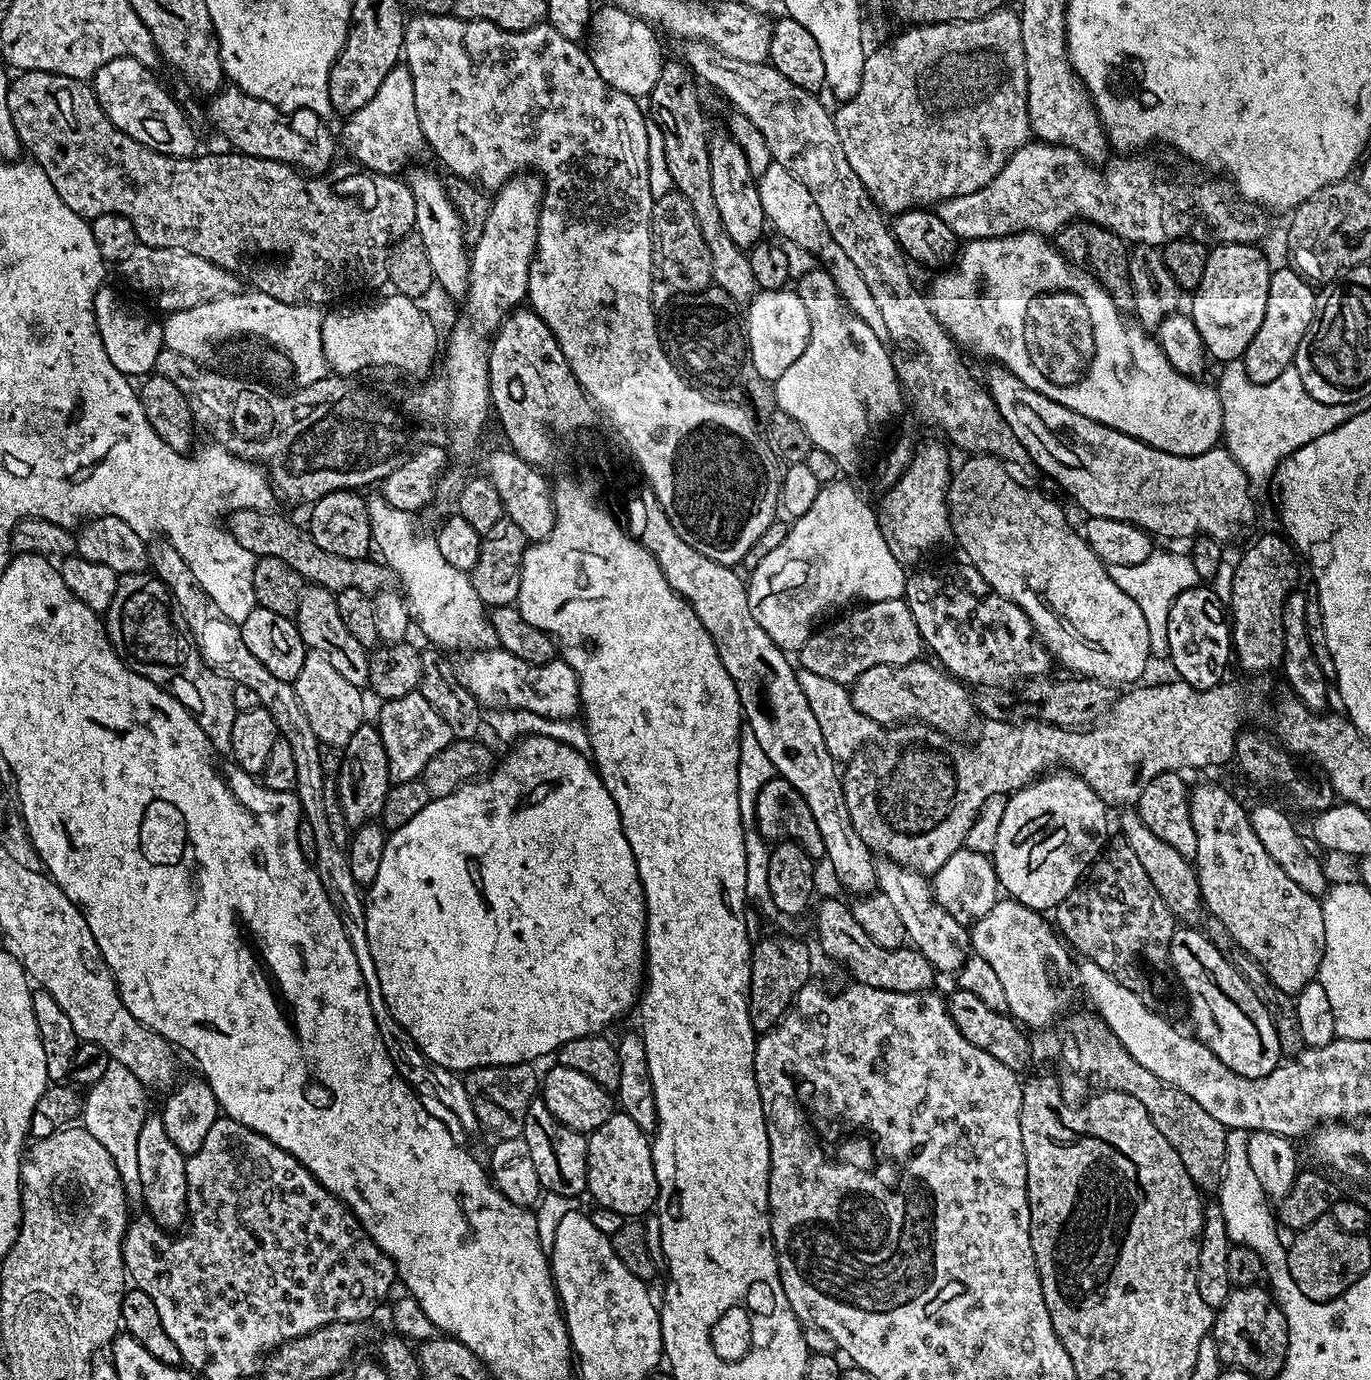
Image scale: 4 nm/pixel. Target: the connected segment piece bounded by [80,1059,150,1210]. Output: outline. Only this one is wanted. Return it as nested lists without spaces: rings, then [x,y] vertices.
[[[109,1059],[105,1074],[102,1074],[98,1082],[91,1085],[87,1092],[82,1102],[83,1110],[80,1117],[82,1125],[110,1152],[126,1189],[129,1207],[134,1210],[136,1207],[139,1209],[142,1202],[138,1167],[138,1135],[146,1117],[150,1115],[147,1087],[141,1082],[139,1076],[131,1073],[129,1068],[117,1060]]]

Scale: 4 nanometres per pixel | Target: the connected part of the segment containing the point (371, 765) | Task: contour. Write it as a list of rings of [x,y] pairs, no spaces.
[[[375,723],[360,724],[343,750],[341,770],[334,781],[345,820],[349,829],[355,830],[380,817],[392,779],[386,758],[386,746],[382,746],[382,734]]]

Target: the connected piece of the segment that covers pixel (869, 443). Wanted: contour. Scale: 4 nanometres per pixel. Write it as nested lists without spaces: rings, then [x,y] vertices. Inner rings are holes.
[[[815,266],[809,273],[806,273],[800,279],[797,279],[794,284],[794,291],[800,296],[802,303],[806,306],[810,318],[810,336],[809,344],[806,350],[803,350],[799,355],[798,360],[792,366],[787,367],[786,372],[780,378],[775,380],[774,390],[777,398],[777,409],[790,415],[803,430],[807,437],[810,438],[813,447],[830,454],[837,462],[837,466],[841,473],[854,474],[862,469],[868,454],[875,448],[878,438],[882,430],[901,412],[902,398],[904,399],[904,391],[900,385],[900,380],[896,376],[896,371],[892,365],[892,353],[889,345],[878,334],[874,334],[874,330],[870,330],[870,326],[866,326],[866,322],[862,322],[862,318],[855,316],[847,304],[844,303],[840,296],[838,286],[834,282],[834,278],[830,278],[830,274],[824,271],[823,267]]]

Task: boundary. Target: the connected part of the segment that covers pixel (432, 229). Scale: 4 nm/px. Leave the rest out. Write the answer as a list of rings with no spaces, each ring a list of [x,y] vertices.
[[[424,168],[407,175],[406,181],[412,188],[414,202],[417,204],[414,230],[422,238],[422,246],[426,246],[432,279],[439,287],[441,284],[450,295],[463,297],[468,290],[470,244],[464,239],[463,220],[453,202],[447,197],[445,181]]]

